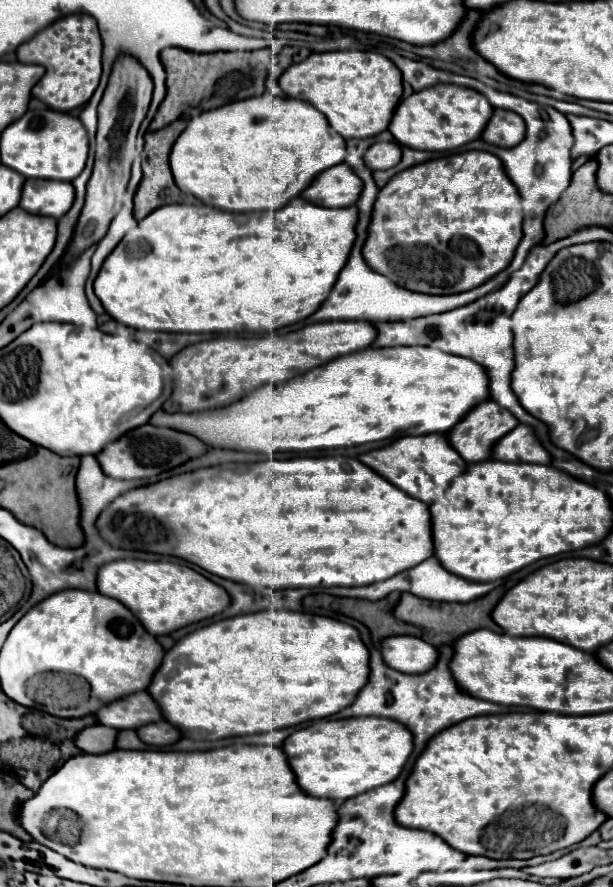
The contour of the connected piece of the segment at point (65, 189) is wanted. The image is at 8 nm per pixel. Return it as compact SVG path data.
M26 180L20 208L40 216L60 218L74 202L74 188L62 180Z

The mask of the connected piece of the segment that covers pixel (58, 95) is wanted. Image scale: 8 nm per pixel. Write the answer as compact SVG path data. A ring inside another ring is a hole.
M72 14L56 20L52 26L38 32L28 42L20 44L16 50L18 62L40 64L46 68L40 84L32 88L32 96L42 100L46 106L58 112L70 112L84 106L94 94L100 74L102 74L102 40L98 34L96 20L88 14Z

